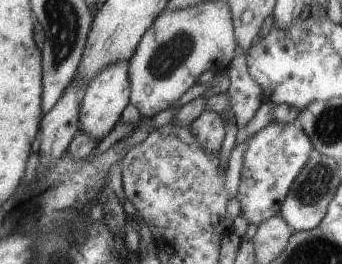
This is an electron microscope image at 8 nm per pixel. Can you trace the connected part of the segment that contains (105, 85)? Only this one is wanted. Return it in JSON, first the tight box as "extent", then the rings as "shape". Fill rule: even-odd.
{"extent":[79,59,130,143],"shape":[[[120,59],[120,61],[112,63],[112,65],[106,65],[98,75],[94,75],[90,79],[90,83],[85,88],[84,97],[82,97],[82,102],[80,103],[79,130],[84,131],[86,135],[90,135],[94,141],[100,143],[122,116],[124,109],[130,103],[130,95],[128,59],[124,59],[124,61]]]}

